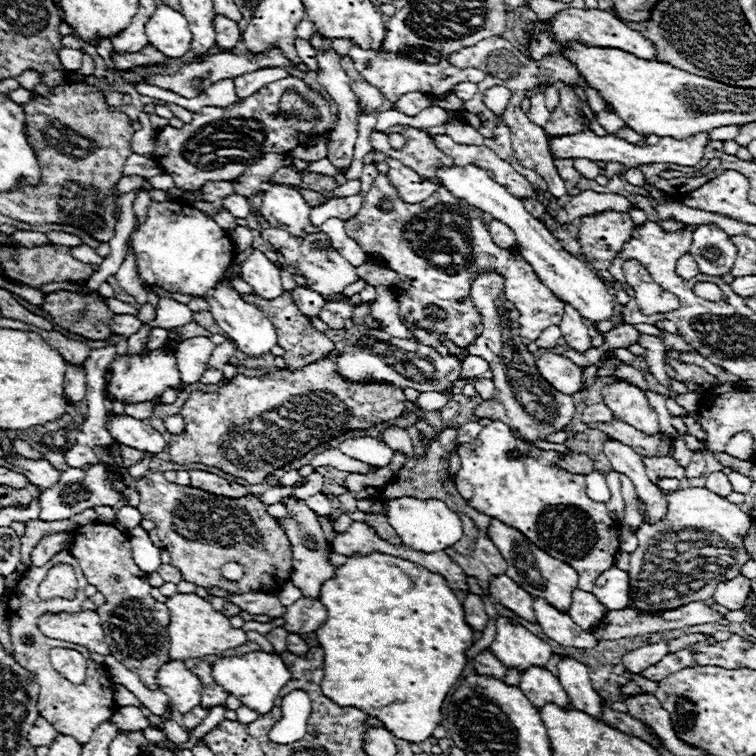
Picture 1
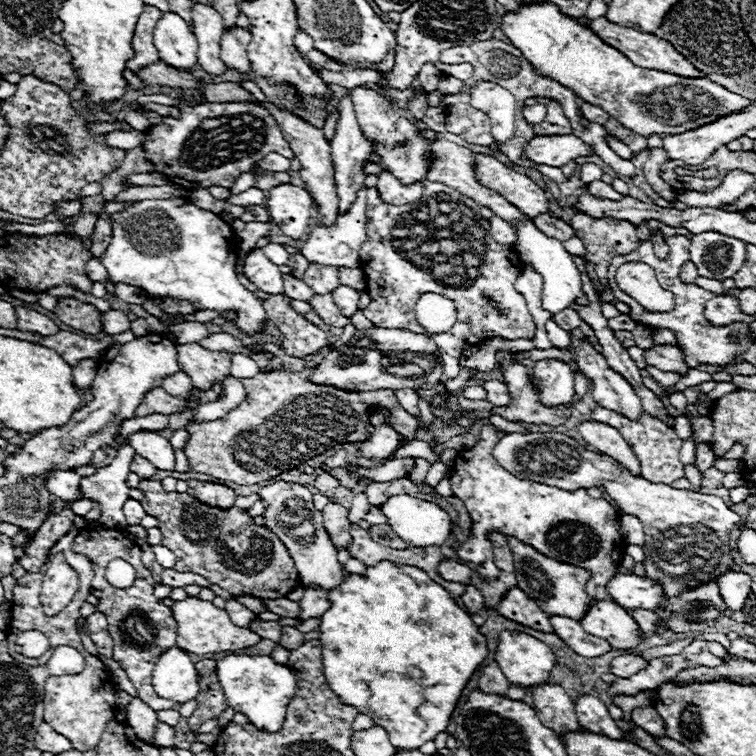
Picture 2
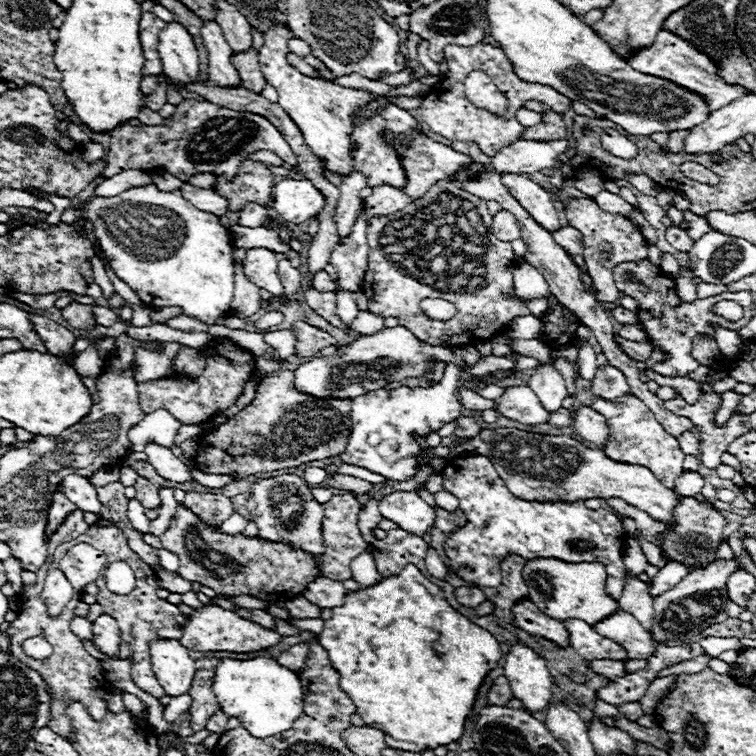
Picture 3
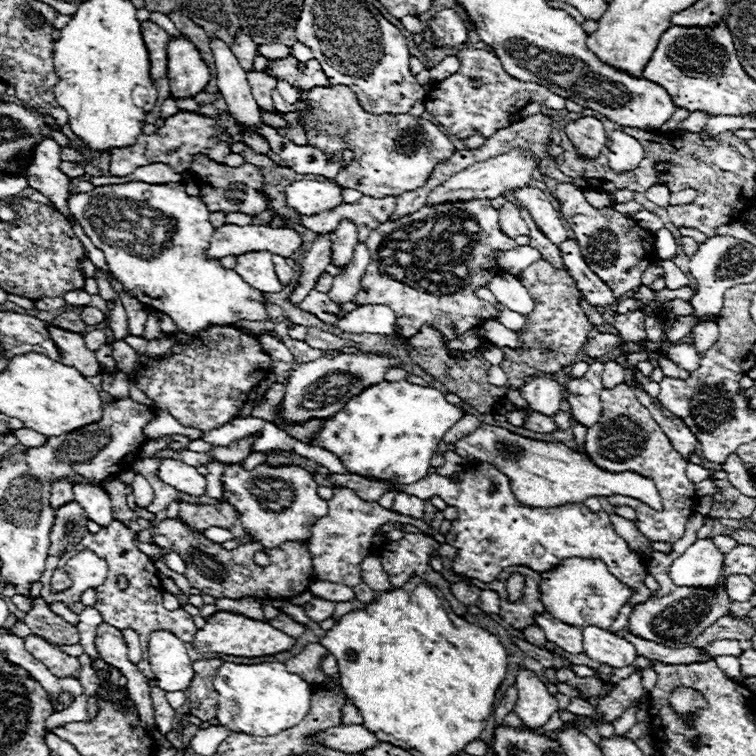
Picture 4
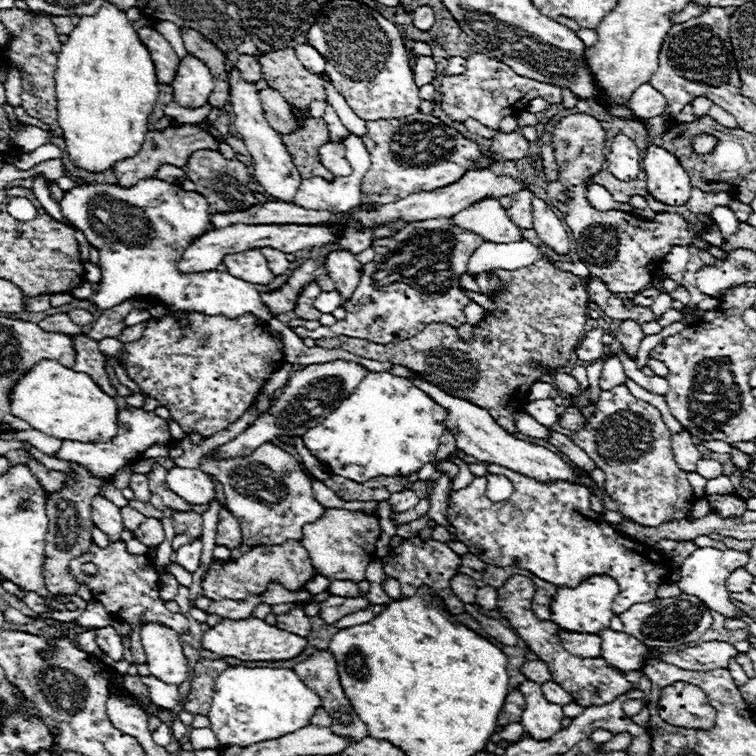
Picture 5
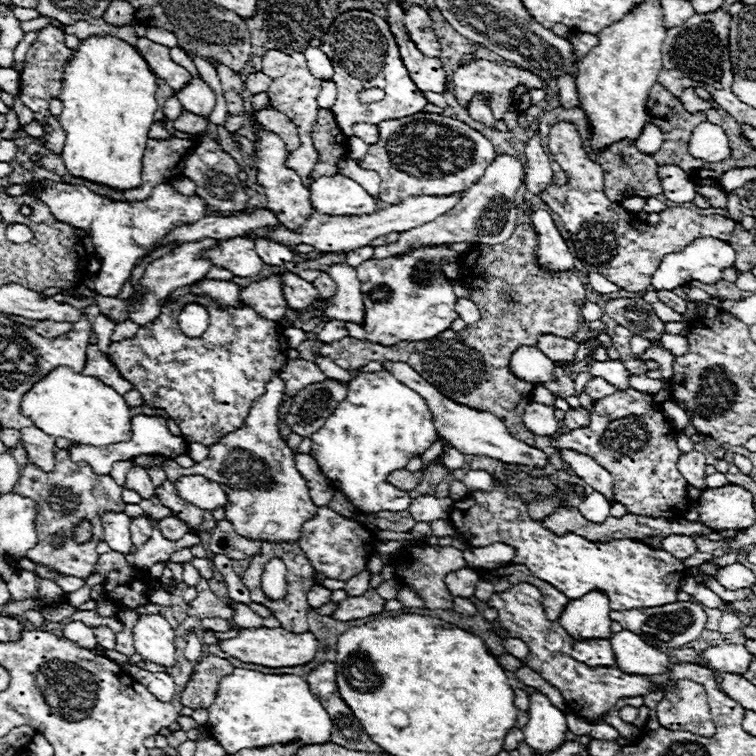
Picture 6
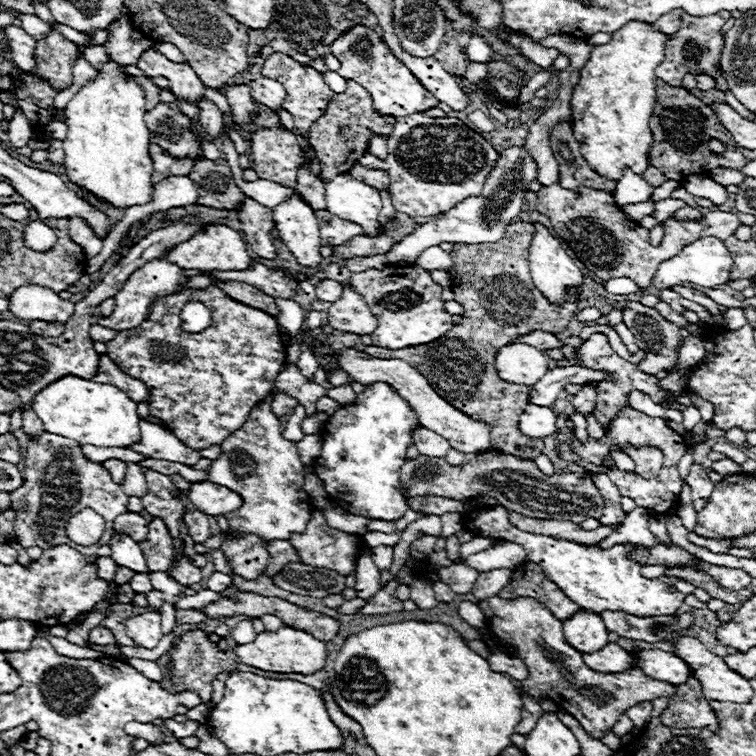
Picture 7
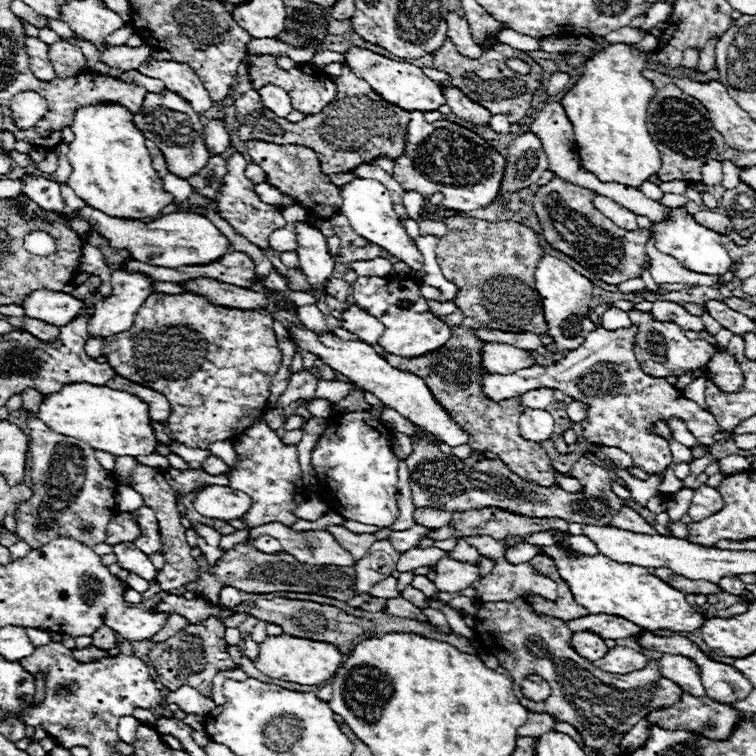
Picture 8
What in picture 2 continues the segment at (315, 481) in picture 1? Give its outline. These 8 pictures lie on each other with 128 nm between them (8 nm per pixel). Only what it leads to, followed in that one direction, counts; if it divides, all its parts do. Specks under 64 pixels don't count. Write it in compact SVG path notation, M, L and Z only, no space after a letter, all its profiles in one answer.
M322 472L318 474L314 486L320 490L320 492L328 492L328 490L334 490L340 486L340 480L334 476L334 474L328 474L328 472Z

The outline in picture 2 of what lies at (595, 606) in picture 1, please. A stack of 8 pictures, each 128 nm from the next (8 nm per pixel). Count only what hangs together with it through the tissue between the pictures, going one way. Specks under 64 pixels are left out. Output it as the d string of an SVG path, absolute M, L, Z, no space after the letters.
M594 600L590 612L580 620L586 632L604 636L614 648L630 650L636 648L642 632L632 616L628 616L618 604L608 600Z

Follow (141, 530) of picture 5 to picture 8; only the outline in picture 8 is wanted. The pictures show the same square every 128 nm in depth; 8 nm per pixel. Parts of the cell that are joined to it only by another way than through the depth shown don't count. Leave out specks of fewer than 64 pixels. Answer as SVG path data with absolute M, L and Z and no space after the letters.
M118 512L112 516L106 528L106 544L122 544L122 542L132 542L140 534L134 518L128 512Z

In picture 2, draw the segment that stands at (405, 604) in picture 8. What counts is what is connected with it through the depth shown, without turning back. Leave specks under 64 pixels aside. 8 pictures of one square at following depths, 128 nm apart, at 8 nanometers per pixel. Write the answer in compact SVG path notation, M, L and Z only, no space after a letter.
M280 598L280 600L266 600L264 602L268 606L270 612L274 614L280 614L284 618L296 618L300 616L300 602L294 602L294 600L288 600L288 598Z

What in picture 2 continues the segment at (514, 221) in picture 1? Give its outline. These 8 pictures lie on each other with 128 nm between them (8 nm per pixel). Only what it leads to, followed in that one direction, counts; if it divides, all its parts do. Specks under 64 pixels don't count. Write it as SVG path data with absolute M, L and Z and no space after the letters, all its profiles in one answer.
M532 222L520 224L516 226L516 250L520 254L522 262L532 264L544 278L544 292L542 292L542 308L550 314L554 312L562 312L564 308L568 308L574 300L578 300L578 304L584 304L584 296L582 296L582 288L580 288L580 274L576 270L576 264L570 260L570 254L564 250L562 242L544 236L542 232L538 232L534 228Z

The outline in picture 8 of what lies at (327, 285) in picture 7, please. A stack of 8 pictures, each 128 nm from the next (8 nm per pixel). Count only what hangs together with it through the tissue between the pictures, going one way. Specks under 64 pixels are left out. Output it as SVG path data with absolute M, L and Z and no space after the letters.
M332 278L330 284L328 284L328 294L342 300L342 302L346 302L348 296L350 296L350 284L342 278Z

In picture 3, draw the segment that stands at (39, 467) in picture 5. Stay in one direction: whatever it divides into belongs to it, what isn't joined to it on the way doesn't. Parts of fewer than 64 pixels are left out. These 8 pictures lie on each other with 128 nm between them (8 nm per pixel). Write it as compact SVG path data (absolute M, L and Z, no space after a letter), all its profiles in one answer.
M60 490L54 492L52 496L52 504L50 504L50 510L48 510L48 536L52 532L56 532L56 528L64 522L64 518L76 510L76 504L72 504Z

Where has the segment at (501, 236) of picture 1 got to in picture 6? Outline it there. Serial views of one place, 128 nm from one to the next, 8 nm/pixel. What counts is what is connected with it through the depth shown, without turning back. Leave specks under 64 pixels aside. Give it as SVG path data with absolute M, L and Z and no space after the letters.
M538 130L526 144L525 176L524 184L526 184L528 192L524 196L524 204L526 204L526 208L530 208L530 198L534 194L540 194L544 188L548 188L552 184L552 176L554 176L550 158L544 152Z

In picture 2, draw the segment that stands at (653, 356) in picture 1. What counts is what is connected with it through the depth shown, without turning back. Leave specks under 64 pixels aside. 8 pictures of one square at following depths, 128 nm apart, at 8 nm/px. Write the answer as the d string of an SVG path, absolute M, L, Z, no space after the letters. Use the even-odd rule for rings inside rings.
M638 324L638 326L632 331L636 346L647 350L654 345L652 332L643 325ZM700 416L692 424L694 428L694 440L696 442L708 442L708 436L714 432L714 422L708 416Z

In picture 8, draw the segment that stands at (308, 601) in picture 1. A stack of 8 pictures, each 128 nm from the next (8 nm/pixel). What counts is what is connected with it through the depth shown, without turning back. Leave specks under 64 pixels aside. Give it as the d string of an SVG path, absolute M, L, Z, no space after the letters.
M388 576L386 580L382 580L382 582L378 582L376 586L372 586L370 588L370 594L372 596L376 596L376 598L398 598L398 596L402 596L402 592L398 590L398 580L396 578L392 578L392 576Z

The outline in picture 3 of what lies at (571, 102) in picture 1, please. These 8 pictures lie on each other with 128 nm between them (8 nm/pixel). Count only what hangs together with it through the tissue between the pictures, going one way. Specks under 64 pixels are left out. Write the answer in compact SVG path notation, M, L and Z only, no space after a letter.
M546 112L542 114L542 122L536 126L524 128L520 134L522 140L538 140L538 142L554 142L566 138L566 126L560 114L556 112Z

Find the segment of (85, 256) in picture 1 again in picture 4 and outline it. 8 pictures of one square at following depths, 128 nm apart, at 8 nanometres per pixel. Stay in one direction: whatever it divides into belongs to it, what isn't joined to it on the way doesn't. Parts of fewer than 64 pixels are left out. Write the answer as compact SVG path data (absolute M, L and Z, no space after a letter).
M126 182L126 184L106 184L96 186L90 192L78 192L68 198L68 210L80 222L86 236L100 248L106 256L110 274L124 286L124 290L142 304L158 304L158 311L166 312L174 320L180 332L196 334L210 324L234 324L238 320L268 320L264 294L248 286L234 270L226 270L218 260L208 260L204 248L214 232L208 216L206 204L184 192L184 184L146 184L146 182Z

